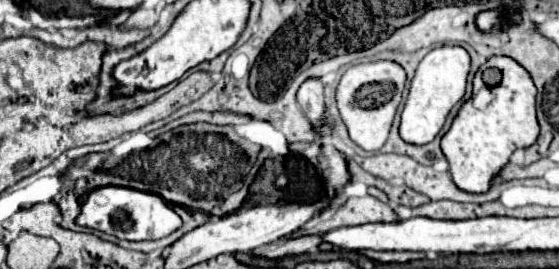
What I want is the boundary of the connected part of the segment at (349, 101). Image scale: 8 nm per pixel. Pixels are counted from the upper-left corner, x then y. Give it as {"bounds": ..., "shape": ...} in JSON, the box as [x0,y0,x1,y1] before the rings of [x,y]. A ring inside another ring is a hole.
{"bounds":[337,62,405,152],"shape":[[[365,62],[351,66],[337,86],[337,108],[351,140],[367,152],[377,152],[389,136],[389,128],[405,86],[405,70],[395,62]]]}

